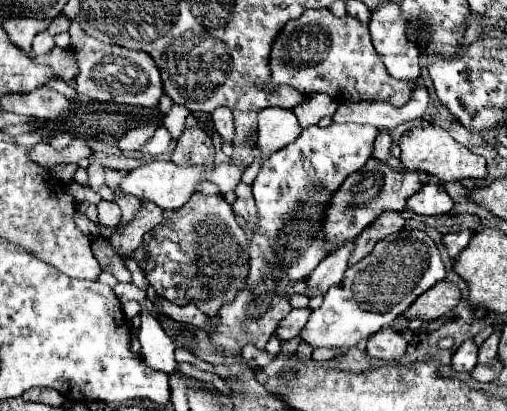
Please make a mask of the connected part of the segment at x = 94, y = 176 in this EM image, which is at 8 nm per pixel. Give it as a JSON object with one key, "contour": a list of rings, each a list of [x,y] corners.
{"contour":[[[92,161],[92,165],[88,167],[88,185],[94,191],[98,191],[102,195],[102,199],[114,199],[116,197],[116,191],[106,185],[104,173],[106,173],[106,167],[100,165],[98,161]]]}

